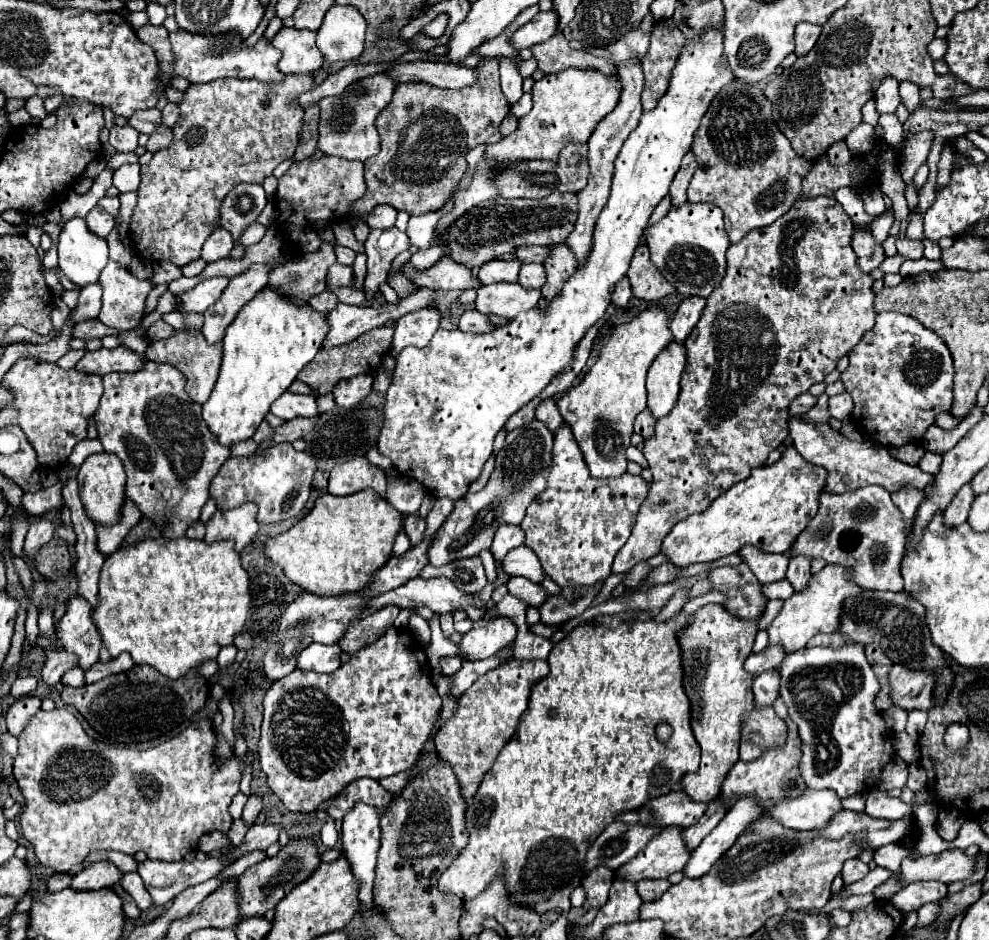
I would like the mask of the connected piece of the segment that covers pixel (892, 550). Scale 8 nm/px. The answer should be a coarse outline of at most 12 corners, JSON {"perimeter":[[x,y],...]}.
{"perimeter":[[883,486],[821,492],[789,556],[903,590],[905,522]]}

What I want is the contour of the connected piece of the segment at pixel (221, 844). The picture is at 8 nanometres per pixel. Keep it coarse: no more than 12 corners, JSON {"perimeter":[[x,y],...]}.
{"perimeter":[[223,832],[205,834],[199,850],[225,850],[227,838]]}

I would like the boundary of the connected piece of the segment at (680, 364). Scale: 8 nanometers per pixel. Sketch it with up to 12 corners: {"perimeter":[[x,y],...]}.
{"perimeter":[[671,342],[647,372],[647,406],[671,412],[687,350]]}

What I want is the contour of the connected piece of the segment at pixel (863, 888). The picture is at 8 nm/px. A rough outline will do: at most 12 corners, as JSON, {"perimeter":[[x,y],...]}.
{"perimeter":[[881,866],[873,868],[863,880],[845,886],[843,896],[871,894],[893,874]]}

